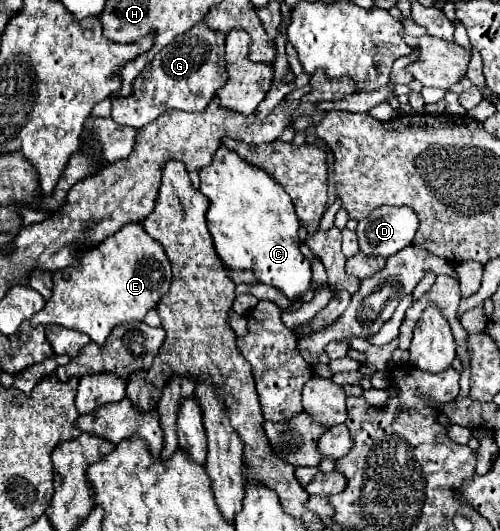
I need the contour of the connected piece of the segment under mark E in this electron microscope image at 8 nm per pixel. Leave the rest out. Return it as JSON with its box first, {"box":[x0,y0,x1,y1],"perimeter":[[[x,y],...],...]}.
{"box":[30,223,172,345],"perimeter":[[[130,223],[128,227],[122,227],[120,231],[116,231],[116,235],[104,239],[104,243],[92,247],[90,251],[84,251],[80,259],[82,259],[80,267],[66,267],[64,271],[54,271],[52,297],[46,301],[46,307],[36,317],[30,319],[32,327],[50,325],[50,323],[62,325],[66,329],[86,333],[90,341],[102,345],[116,325],[126,321],[142,321],[146,313],[154,309],[160,297],[166,295],[170,289],[170,279],[172,279],[170,261],[162,245],[158,241],[152,241],[140,223]]]}

